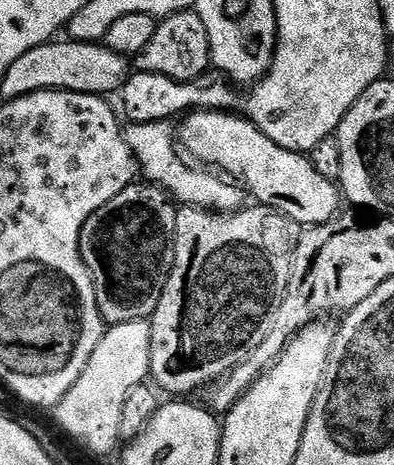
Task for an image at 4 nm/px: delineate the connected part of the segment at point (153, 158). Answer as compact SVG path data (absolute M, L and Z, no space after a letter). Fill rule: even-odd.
M168 122L132 124L127 127L128 146L132 150L133 157L136 158L139 173L149 183L161 186L163 190L168 191L177 203L184 206L198 206L201 210L213 212L235 212L241 209L245 205L246 194L239 185L229 184L219 173L208 168L187 170L184 167L185 159L178 149L177 135L173 127L172 130L170 127ZM227 184L232 186L227 186Z

